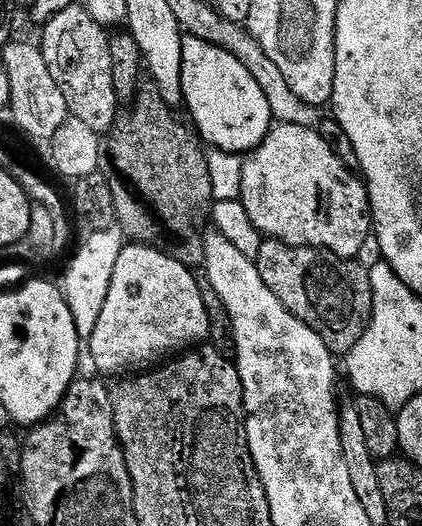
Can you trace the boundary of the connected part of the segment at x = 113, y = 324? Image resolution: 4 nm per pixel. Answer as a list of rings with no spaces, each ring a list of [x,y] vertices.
[[[126,243],[111,273],[107,302],[103,302],[99,318],[92,321],[93,333],[87,336],[87,356],[93,359],[94,366],[121,378],[134,370],[152,369],[208,341],[209,312],[193,276],[190,269],[159,250],[146,244]]]

